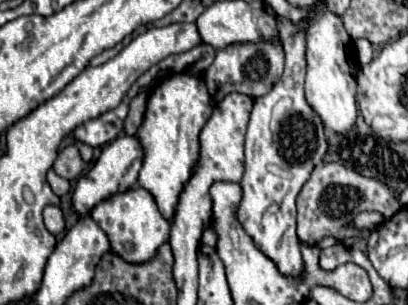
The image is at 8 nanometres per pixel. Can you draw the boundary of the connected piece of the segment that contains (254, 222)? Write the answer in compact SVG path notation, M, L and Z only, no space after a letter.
M278 16L278 30L286 54L286 68L276 86L266 96L254 100L246 132L246 162L244 178L240 182L242 200L238 212L246 234L254 240L256 248L276 262L280 274L302 278L304 260L296 236L296 196L316 164L322 162L328 142L324 136L324 122L304 98L304 28Z

